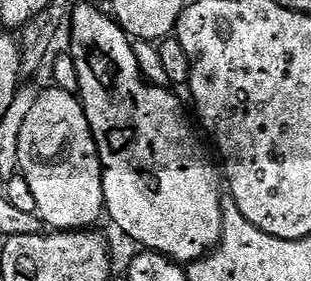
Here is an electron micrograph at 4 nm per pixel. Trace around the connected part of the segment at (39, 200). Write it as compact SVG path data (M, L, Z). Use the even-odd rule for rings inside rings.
M51 87L50 90L44 91L38 96L35 106L31 109L27 120L23 123L22 134L19 141L19 161L20 174L27 179L27 183L31 186L31 191L34 192L35 203L37 204L37 213L46 226L52 227L57 231L85 231L96 223L100 217L103 217L105 208L105 196L103 195L102 187L102 171L101 159L98 155L98 147L94 141L93 133L90 131L90 125L87 123L85 109L82 107L80 100L72 93L65 92L62 89Z

